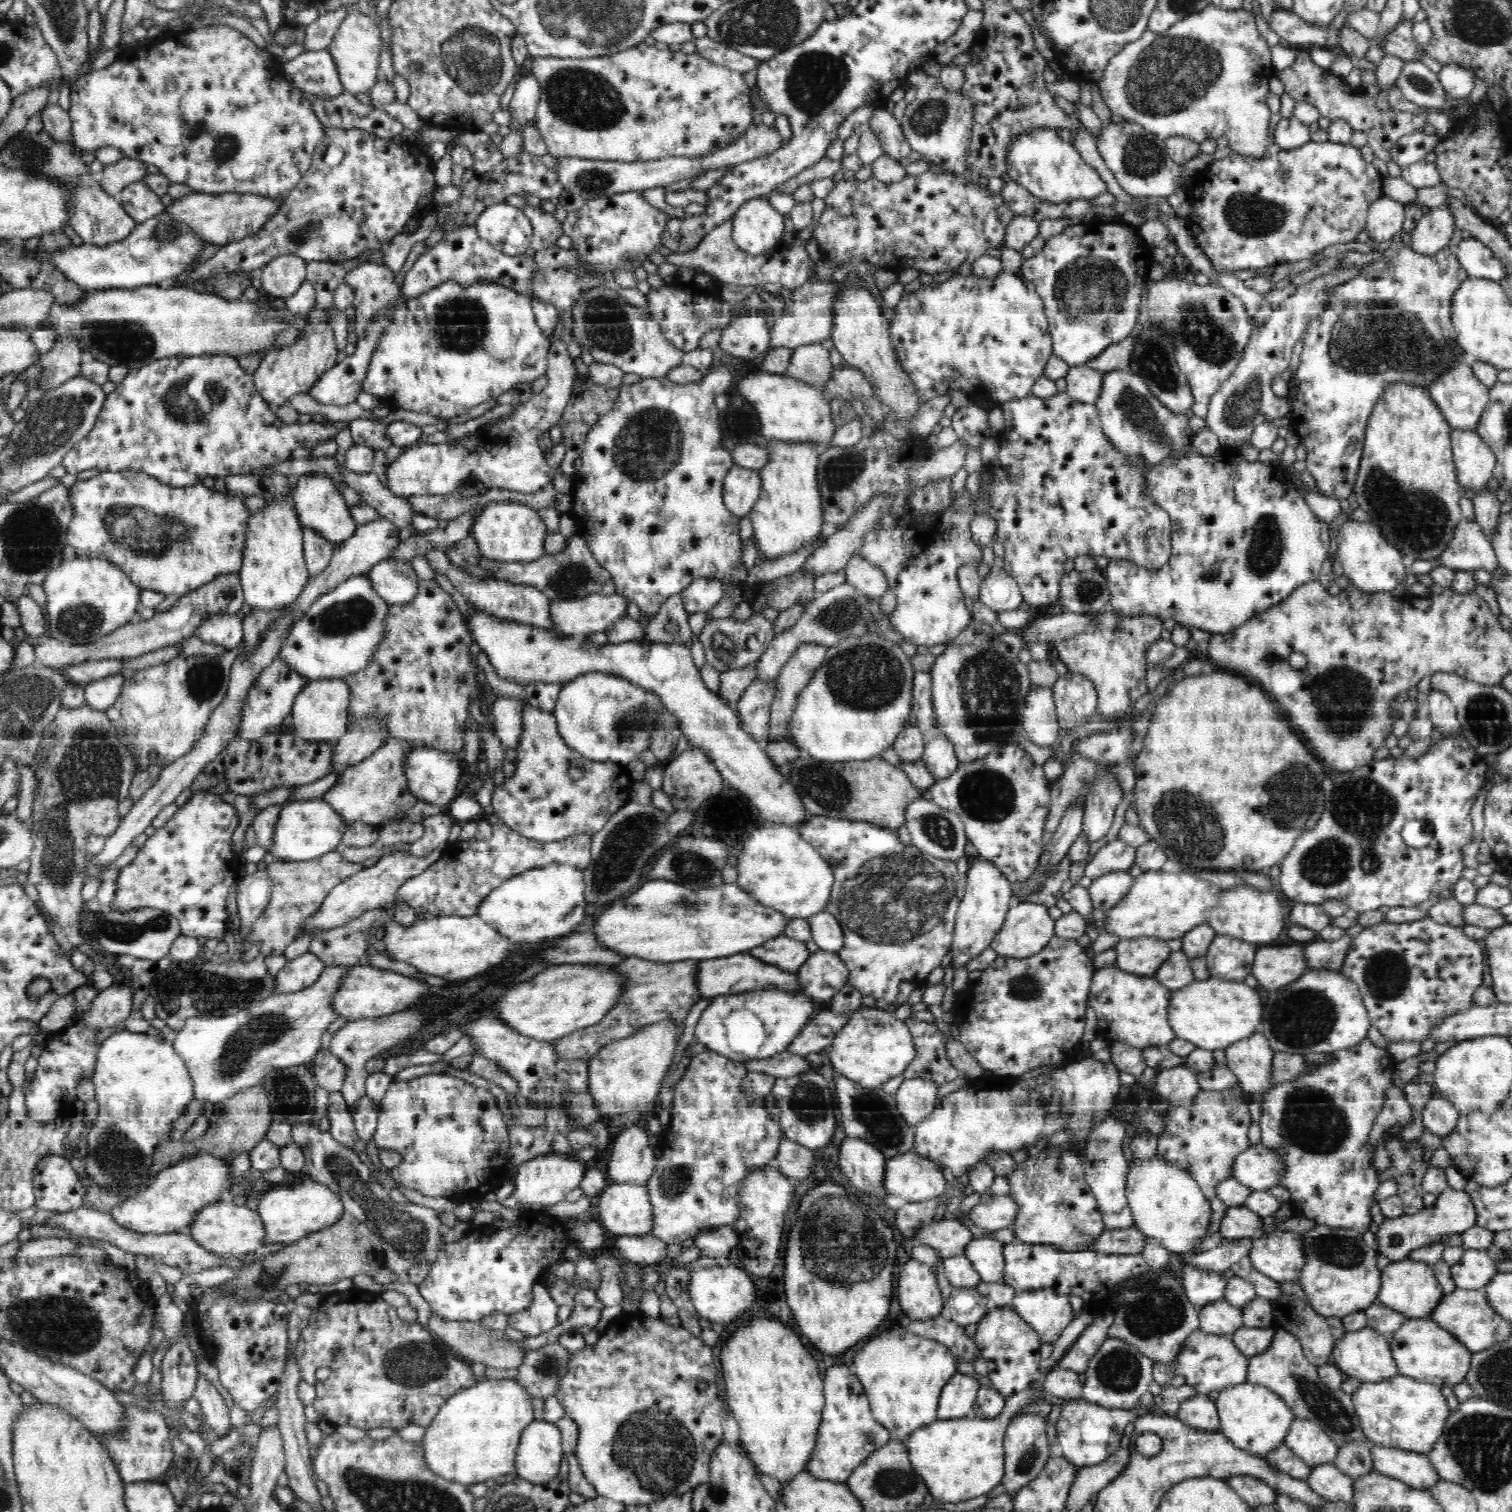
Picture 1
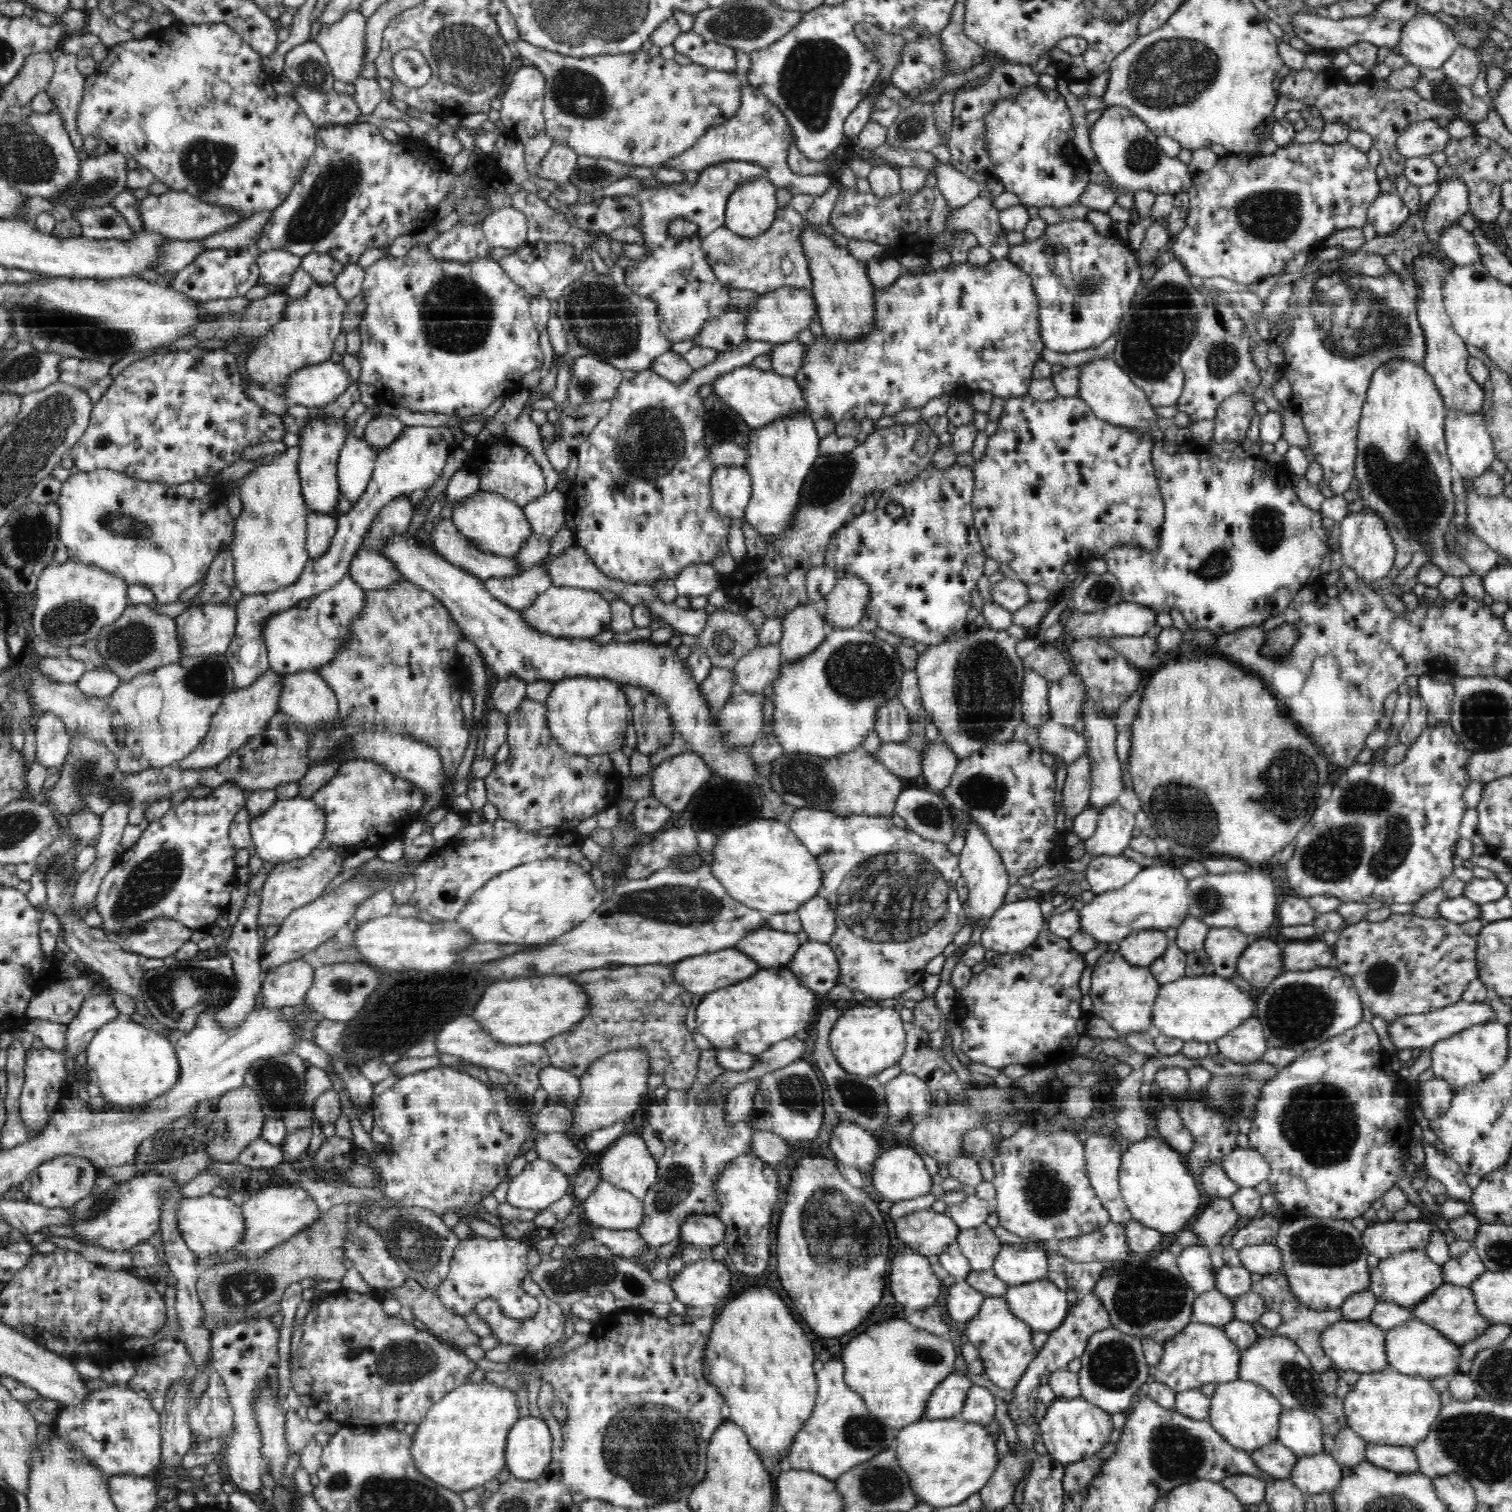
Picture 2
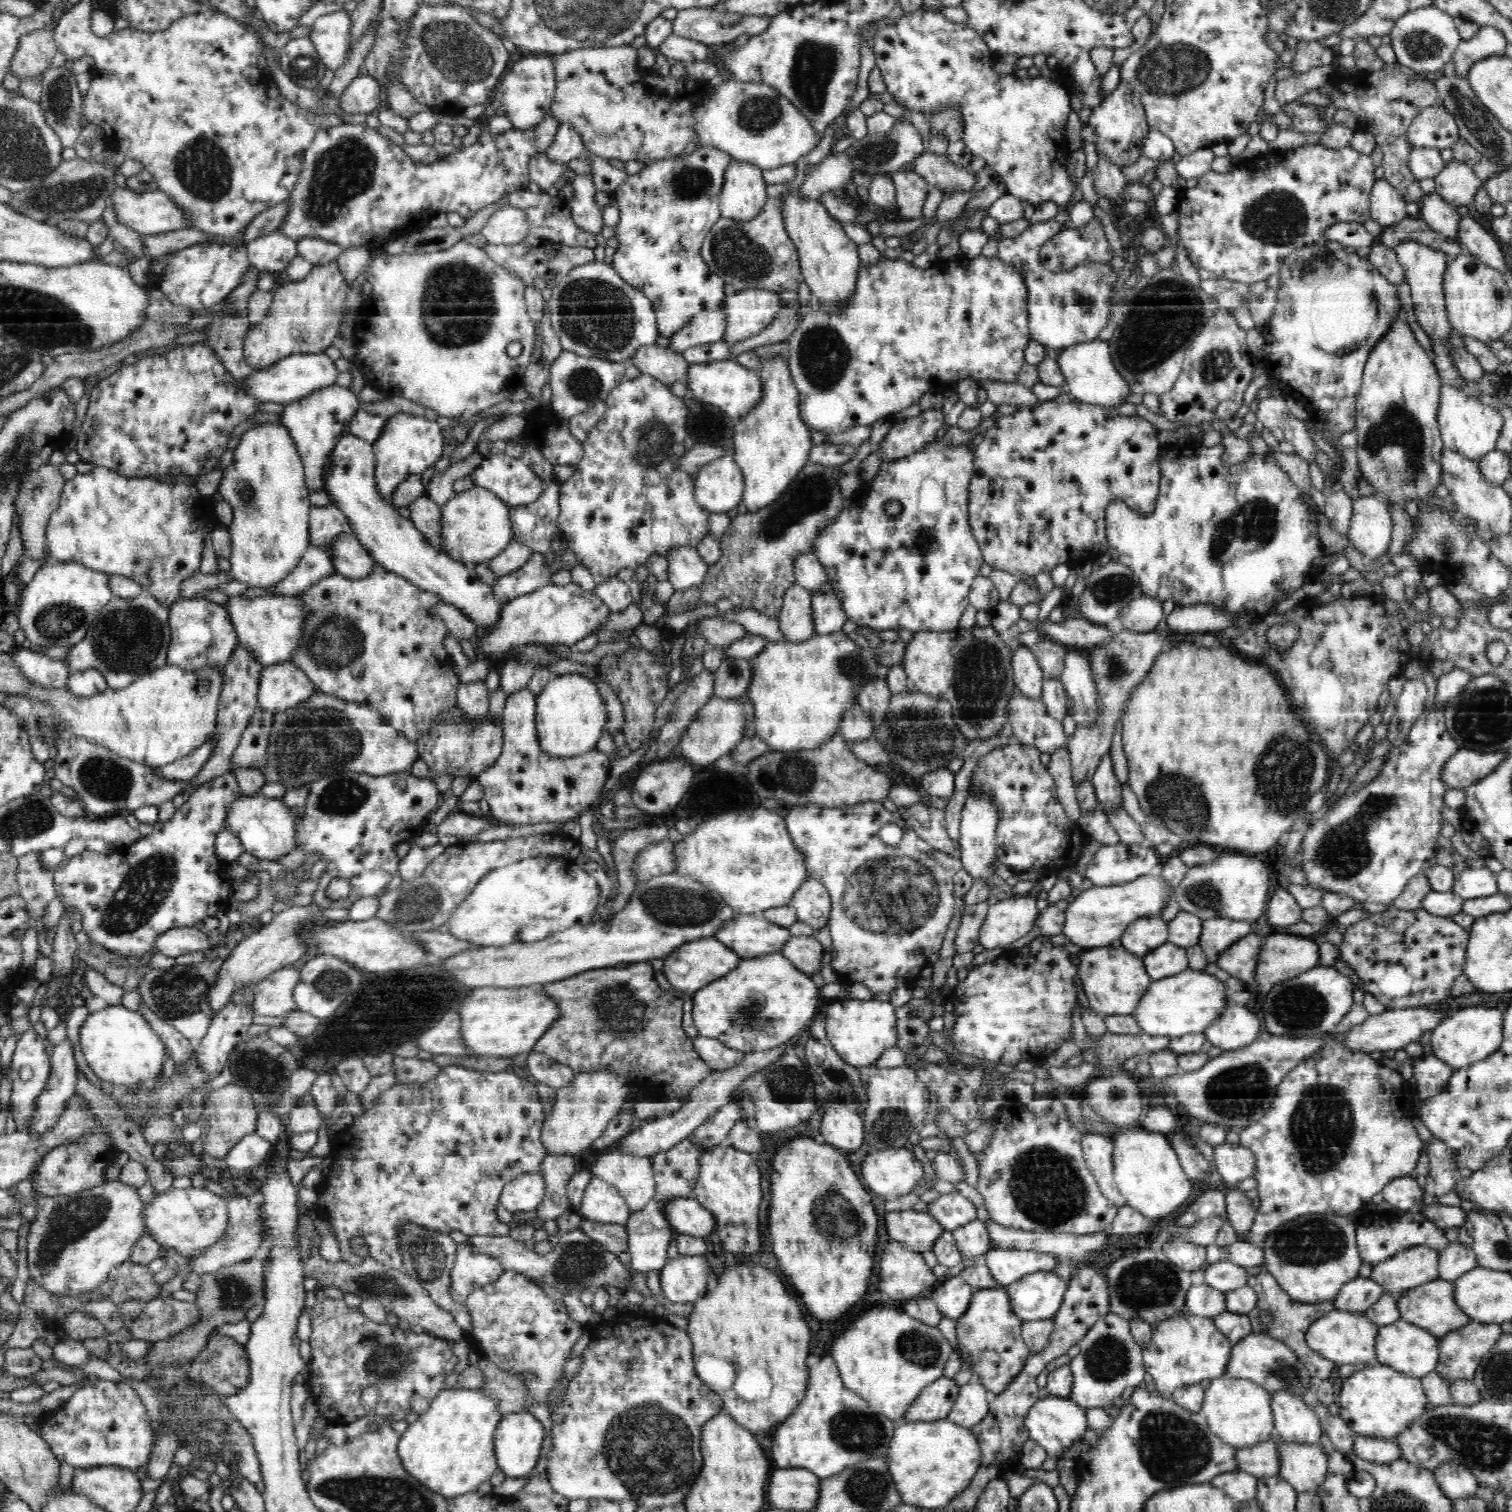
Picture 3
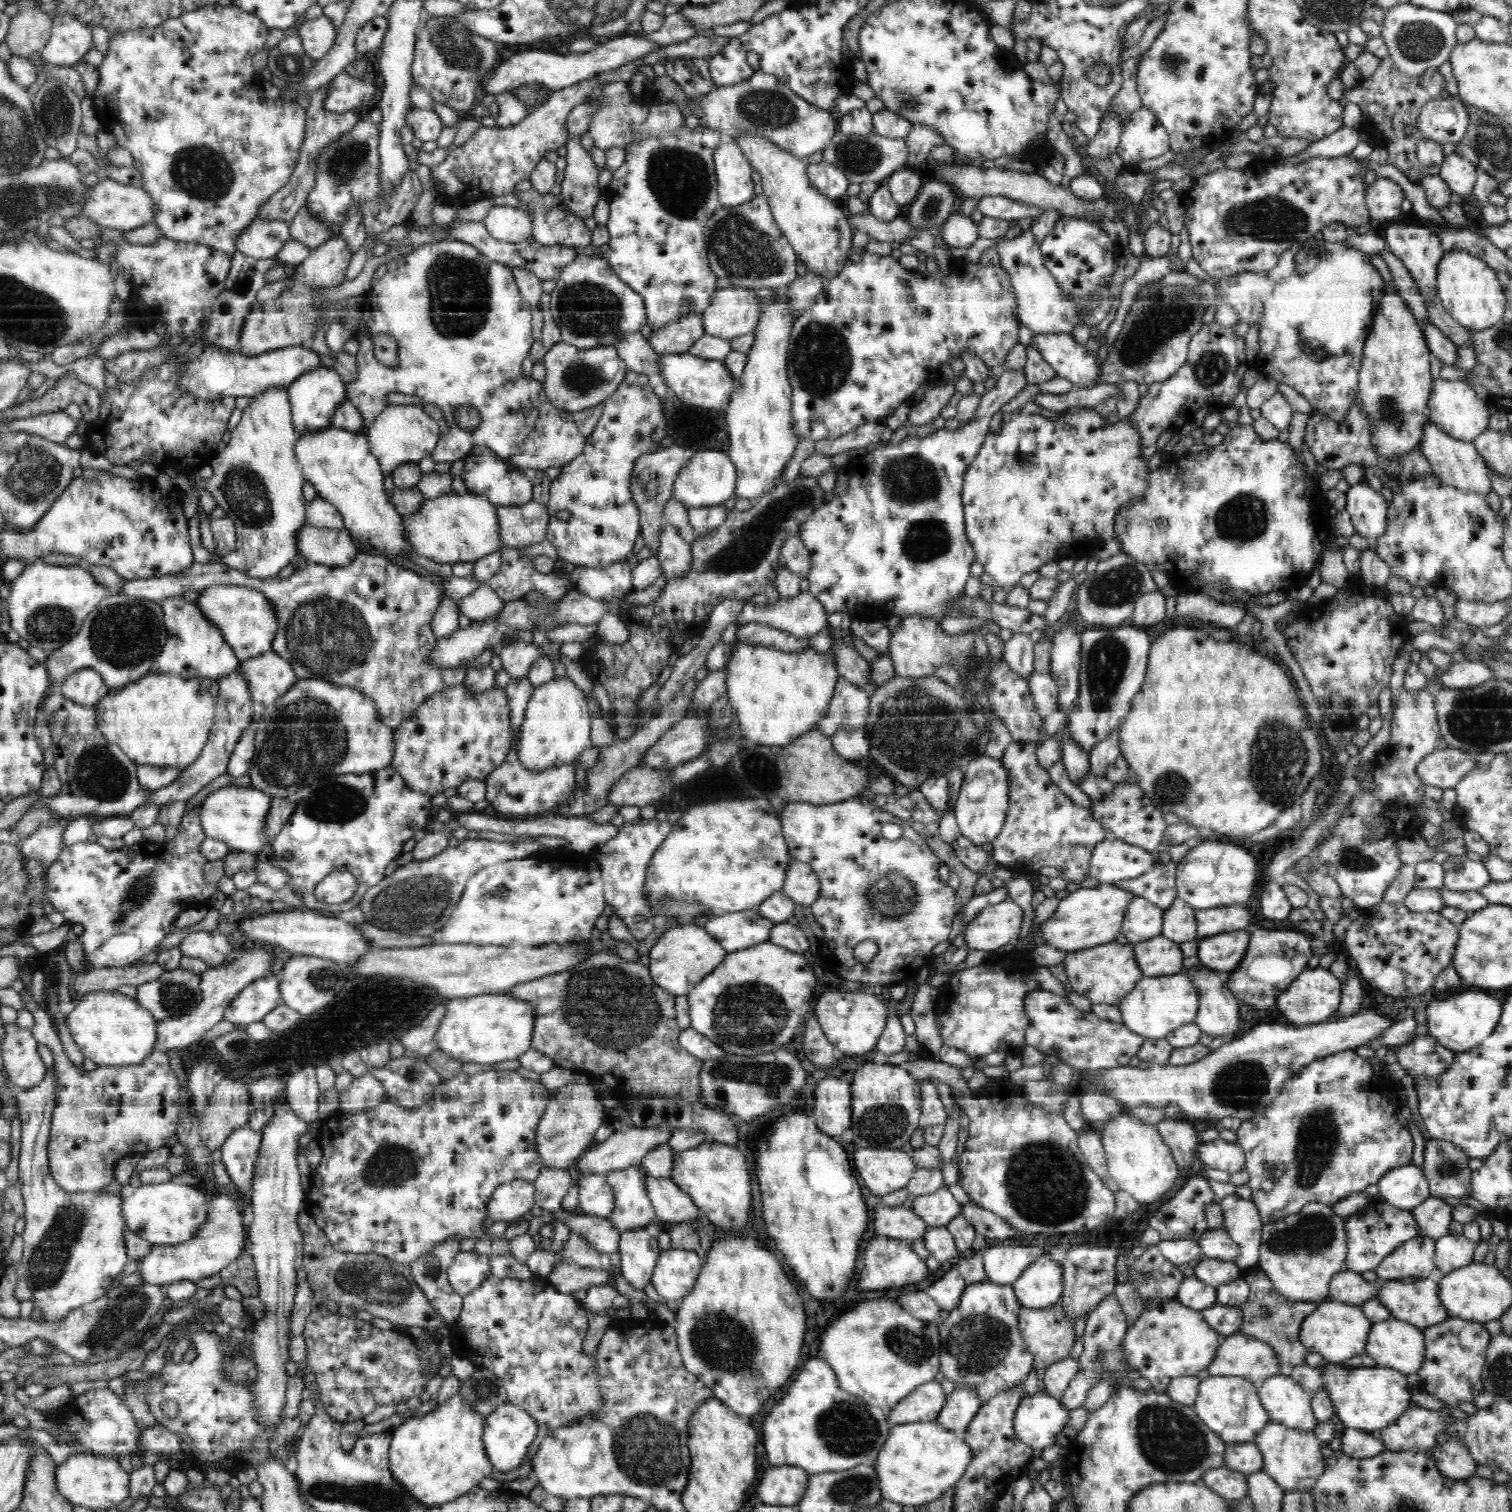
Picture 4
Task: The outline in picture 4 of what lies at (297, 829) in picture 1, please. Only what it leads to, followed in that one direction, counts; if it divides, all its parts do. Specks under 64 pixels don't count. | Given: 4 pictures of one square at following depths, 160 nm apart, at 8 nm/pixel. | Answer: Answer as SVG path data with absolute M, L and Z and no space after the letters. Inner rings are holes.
M224 786L214 790L203 801L204 835L226 843L232 852L242 850L257 855L265 846L266 835L264 835L263 826L271 800L272 796L257 787Z

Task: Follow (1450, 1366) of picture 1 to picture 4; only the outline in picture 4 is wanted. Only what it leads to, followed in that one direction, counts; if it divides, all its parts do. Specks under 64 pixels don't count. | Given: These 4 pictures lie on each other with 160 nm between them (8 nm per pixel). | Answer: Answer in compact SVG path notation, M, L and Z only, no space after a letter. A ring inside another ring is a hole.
M1390 1318L1384 1322L1374 1323L1367 1336L1365 1352L1372 1356L1377 1365L1390 1367L1405 1375L1418 1372L1425 1355L1424 1332L1412 1324Z

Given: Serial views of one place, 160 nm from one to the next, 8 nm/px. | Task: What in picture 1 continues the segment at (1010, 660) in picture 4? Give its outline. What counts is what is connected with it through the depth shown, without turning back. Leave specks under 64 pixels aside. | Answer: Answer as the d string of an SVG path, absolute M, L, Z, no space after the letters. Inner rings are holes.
M1031 687L1023 711L1023 730L1027 733L1032 743L1040 747L1055 747L1059 743L1059 734L1062 729L1058 724L1056 704L1054 703L1051 688Z

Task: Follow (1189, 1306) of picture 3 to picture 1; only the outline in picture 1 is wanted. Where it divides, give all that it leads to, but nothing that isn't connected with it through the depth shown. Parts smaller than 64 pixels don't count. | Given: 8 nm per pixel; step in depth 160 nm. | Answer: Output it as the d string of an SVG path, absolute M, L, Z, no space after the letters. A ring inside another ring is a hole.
M1224 1299L1202 1305L1199 1309L1199 1322L1200 1330L1206 1333L1212 1333L1217 1335L1231 1335L1236 1332L1238 1328L1244 1327L1242 1319L1242 1311L1240 1307L1232 1306L1228 1301Z

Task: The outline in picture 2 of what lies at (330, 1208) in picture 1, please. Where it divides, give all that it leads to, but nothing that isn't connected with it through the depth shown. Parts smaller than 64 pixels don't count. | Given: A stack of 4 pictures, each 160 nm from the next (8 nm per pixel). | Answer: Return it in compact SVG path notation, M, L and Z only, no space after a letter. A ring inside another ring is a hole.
M267 1186L258 1194L253 1194L240 1206L243 1210L244 1221L247 1222L247 1235L238 1247L232 1248L240 1259L254 1259L261 1253L279 1247L294 1235L310 1228L321 1214L314 1200L308 1196L301 1186Z

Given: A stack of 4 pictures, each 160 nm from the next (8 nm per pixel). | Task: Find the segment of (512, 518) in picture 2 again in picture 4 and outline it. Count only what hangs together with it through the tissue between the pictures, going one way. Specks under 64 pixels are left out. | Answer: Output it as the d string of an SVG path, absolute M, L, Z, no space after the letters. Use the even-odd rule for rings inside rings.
M448 492L445 495L424 500L424 508L404 515L407 540L416 554L431 558L440 564L475 562L502 546L499 535L498 506L486 496L466 492L458 495Z

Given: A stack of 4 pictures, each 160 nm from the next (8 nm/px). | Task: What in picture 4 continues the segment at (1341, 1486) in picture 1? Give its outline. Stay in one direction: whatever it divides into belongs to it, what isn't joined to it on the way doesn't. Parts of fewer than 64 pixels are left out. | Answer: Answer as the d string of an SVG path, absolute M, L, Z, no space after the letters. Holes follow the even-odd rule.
M1269 1422L1252 1441L1264 1456L1263 1471L1271 1476L1286 1491L1309 1491L1315 1486L1325 1469L1323 1445L1314 1430L1300 1431L1280 1423Z

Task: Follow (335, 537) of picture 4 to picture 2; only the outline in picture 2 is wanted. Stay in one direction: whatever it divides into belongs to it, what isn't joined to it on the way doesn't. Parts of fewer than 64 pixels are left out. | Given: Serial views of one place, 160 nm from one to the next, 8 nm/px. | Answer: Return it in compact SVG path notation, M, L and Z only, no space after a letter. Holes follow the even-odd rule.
M360 550L349 568L348 574L364 590L389 589L404 579L391 560L372 550Z

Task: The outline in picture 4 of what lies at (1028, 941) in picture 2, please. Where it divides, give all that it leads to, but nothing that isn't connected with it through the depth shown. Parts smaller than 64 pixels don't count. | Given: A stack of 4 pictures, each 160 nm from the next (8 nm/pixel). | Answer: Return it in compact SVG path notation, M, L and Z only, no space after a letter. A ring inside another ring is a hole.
M1009 897L983 908L965 926L967 948L993 952L1019 936L1024 912Z

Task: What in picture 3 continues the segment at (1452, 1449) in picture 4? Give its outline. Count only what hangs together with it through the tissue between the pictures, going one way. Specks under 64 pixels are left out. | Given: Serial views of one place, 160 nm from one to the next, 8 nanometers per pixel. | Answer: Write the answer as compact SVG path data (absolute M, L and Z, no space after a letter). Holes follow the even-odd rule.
M1456 1462L1444 1464L1433 1471L1440 1490L1449 1499L1468 1499L1475 1496L1479 1487L1476 1475Z

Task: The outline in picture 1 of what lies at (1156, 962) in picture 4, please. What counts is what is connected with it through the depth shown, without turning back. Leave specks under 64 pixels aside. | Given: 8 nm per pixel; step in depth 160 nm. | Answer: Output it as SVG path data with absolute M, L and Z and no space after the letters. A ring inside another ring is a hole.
M1172 951L1166 962L1160 965L1154 977L1171 992L1186 988L1195 981L1190 961L1184 951Z

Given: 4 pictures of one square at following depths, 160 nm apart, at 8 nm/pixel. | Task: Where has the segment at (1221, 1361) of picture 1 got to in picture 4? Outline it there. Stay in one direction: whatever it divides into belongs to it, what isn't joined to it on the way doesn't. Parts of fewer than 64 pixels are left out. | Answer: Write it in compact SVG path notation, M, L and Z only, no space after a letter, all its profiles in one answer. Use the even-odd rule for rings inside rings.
M1154 1299L1143 1305L1140 1320L1127 1322L1128 1330L1123 1336L1123 1360L1131 1366L1131 1370L1138 1370L1140 1376L1150 1382L1152 1390L1164 1393L1172 1378L1194 1376L1201 1370L1210 1368L1212 1359L1219 1350L1222 1335L1204 1321L1201 1311L1190 1308L1177 1299Z

